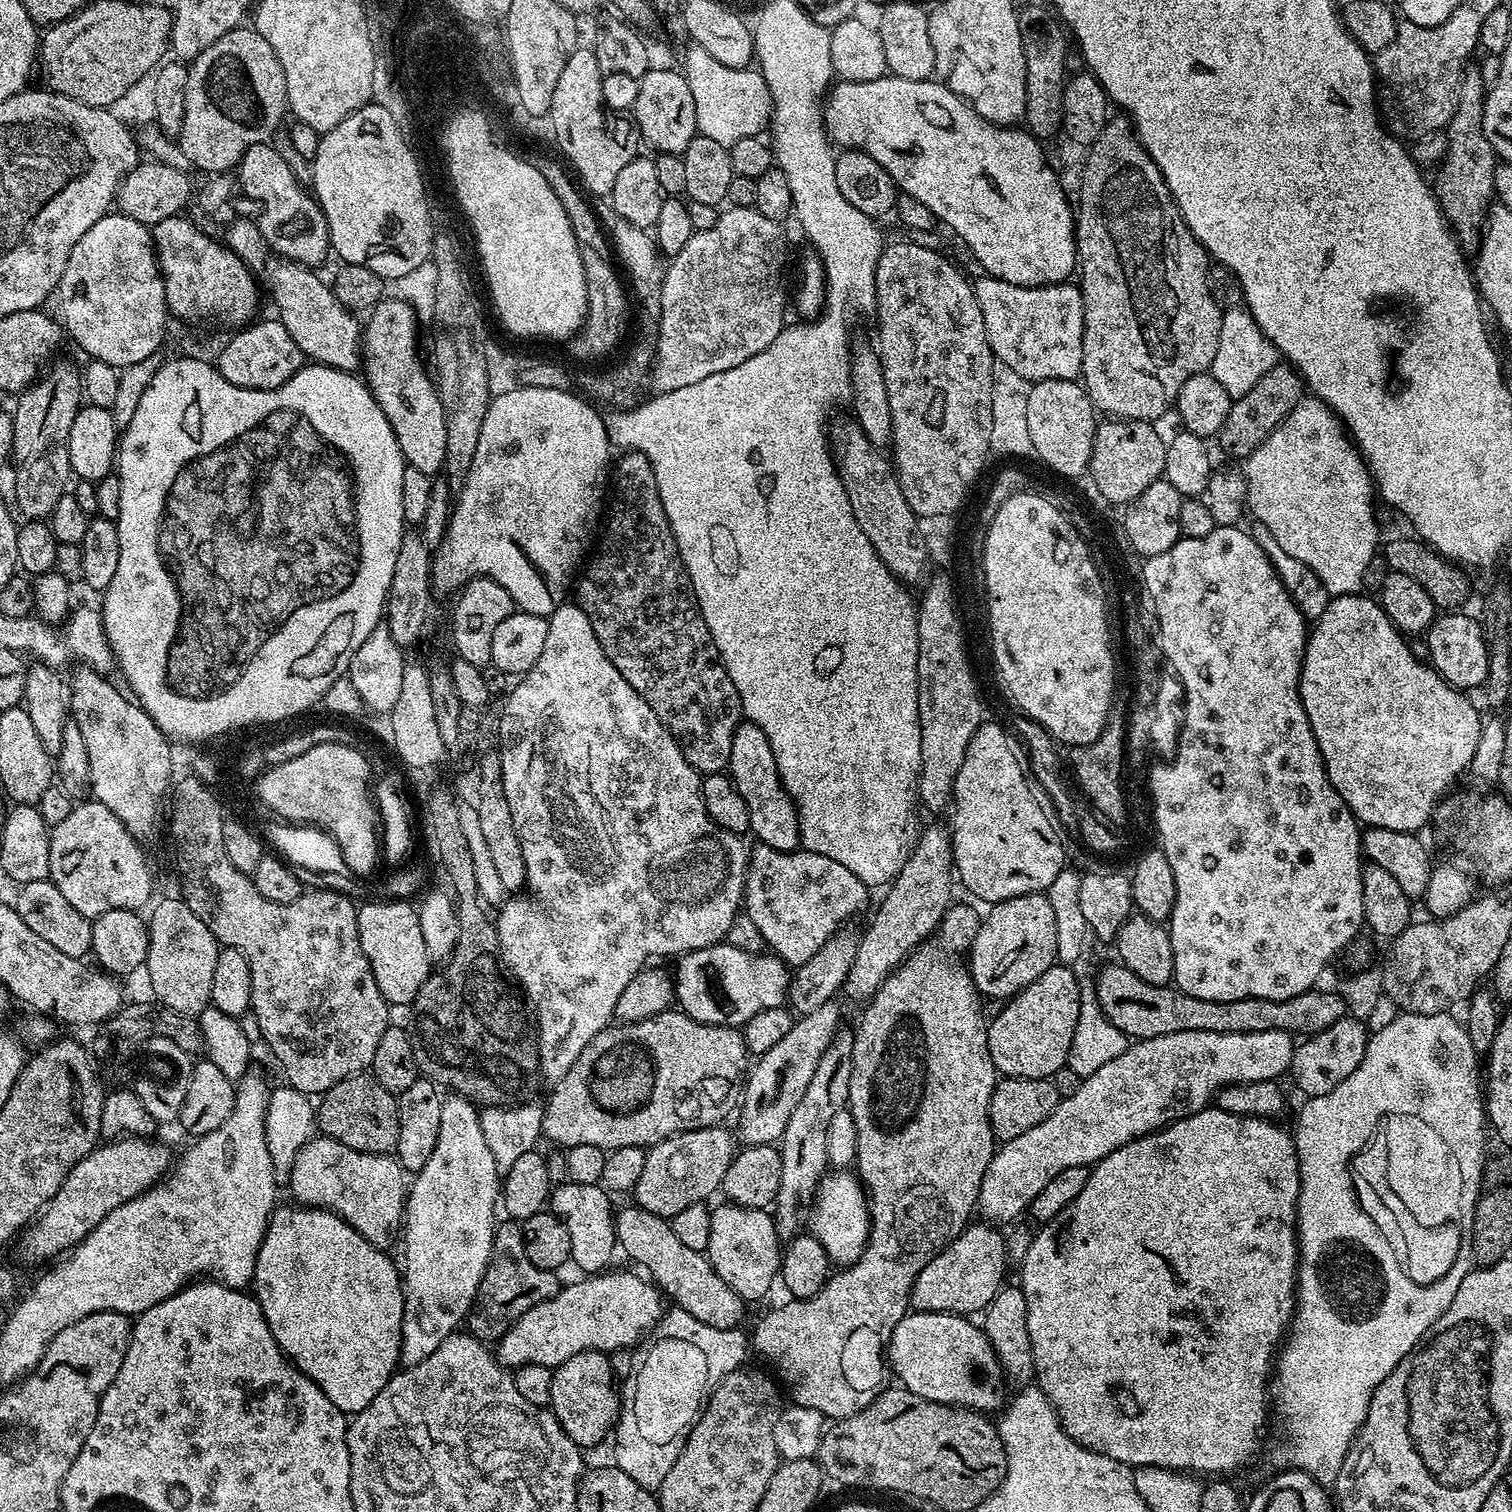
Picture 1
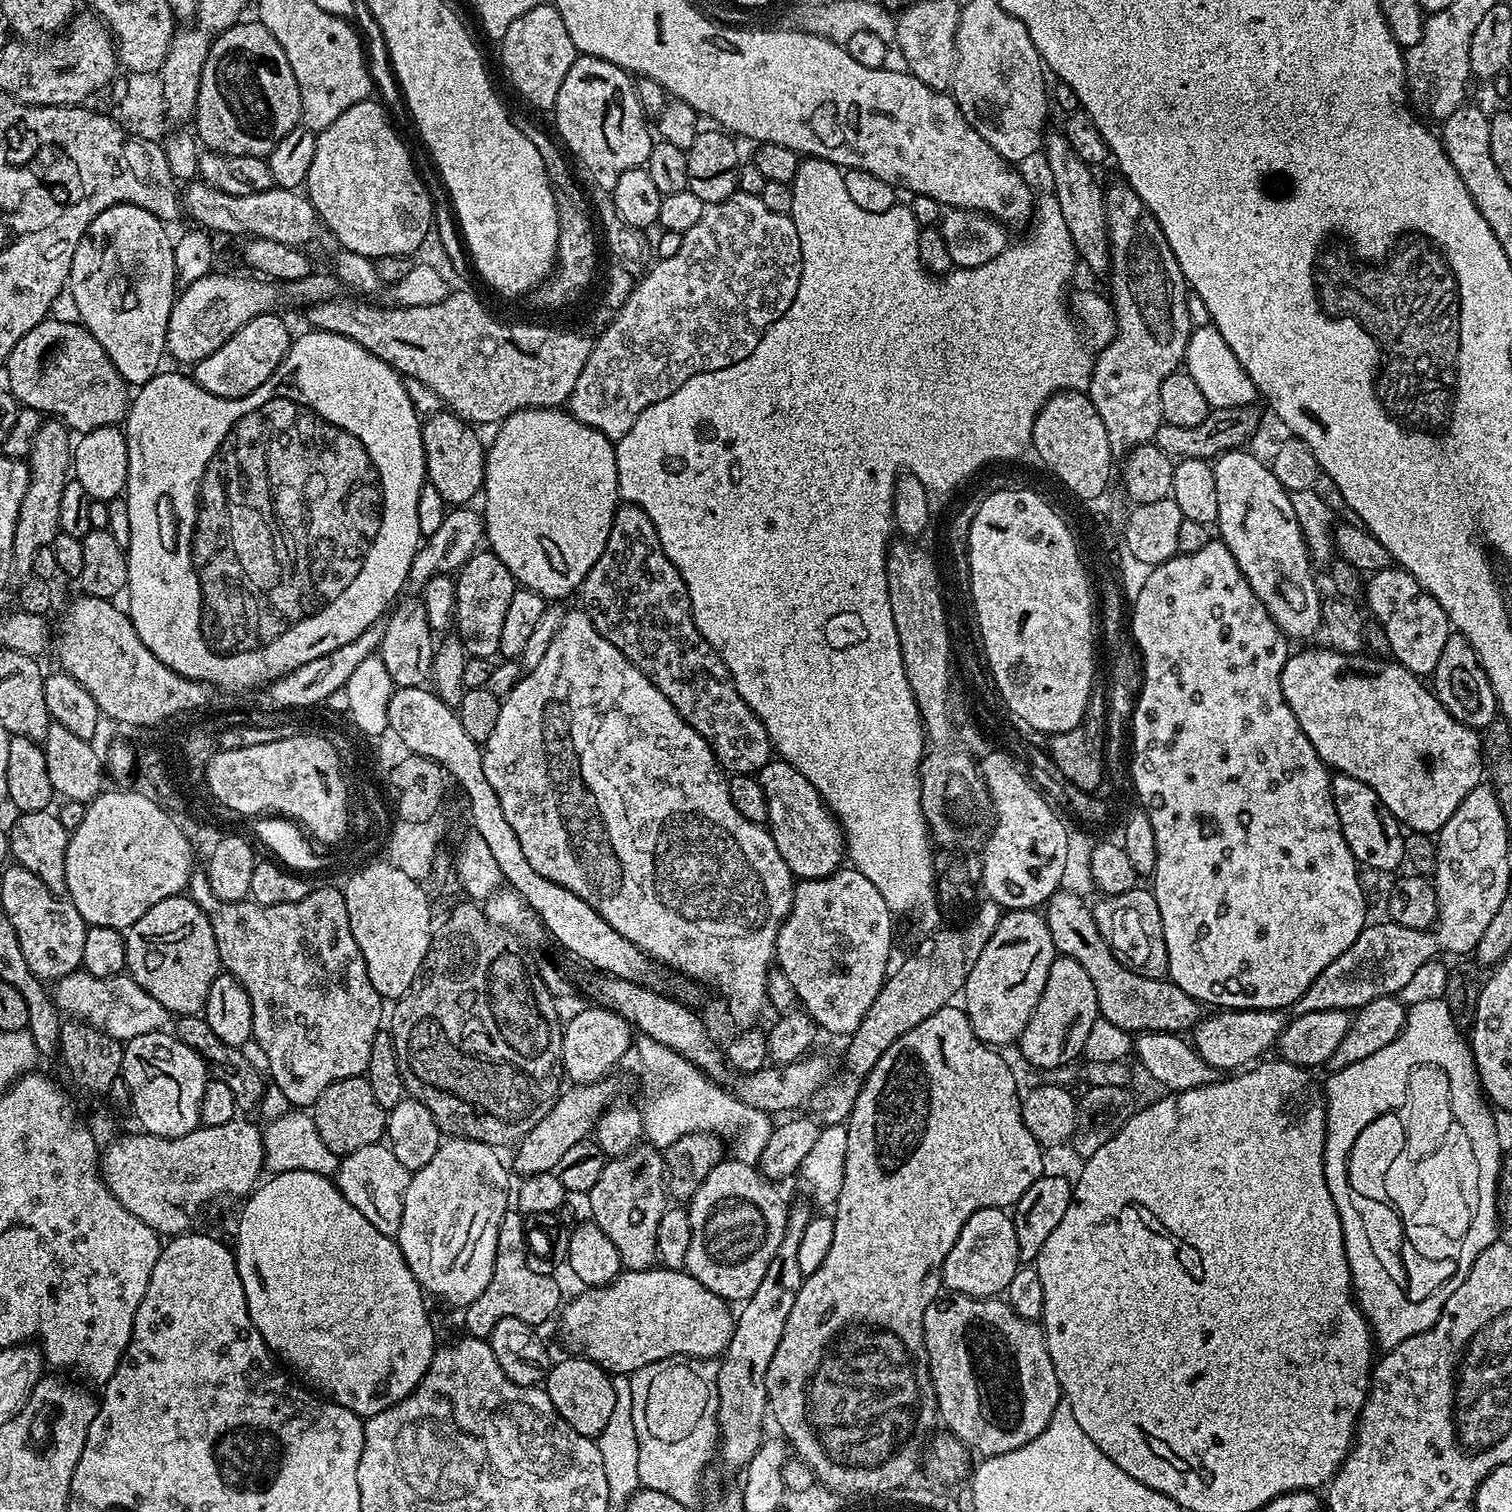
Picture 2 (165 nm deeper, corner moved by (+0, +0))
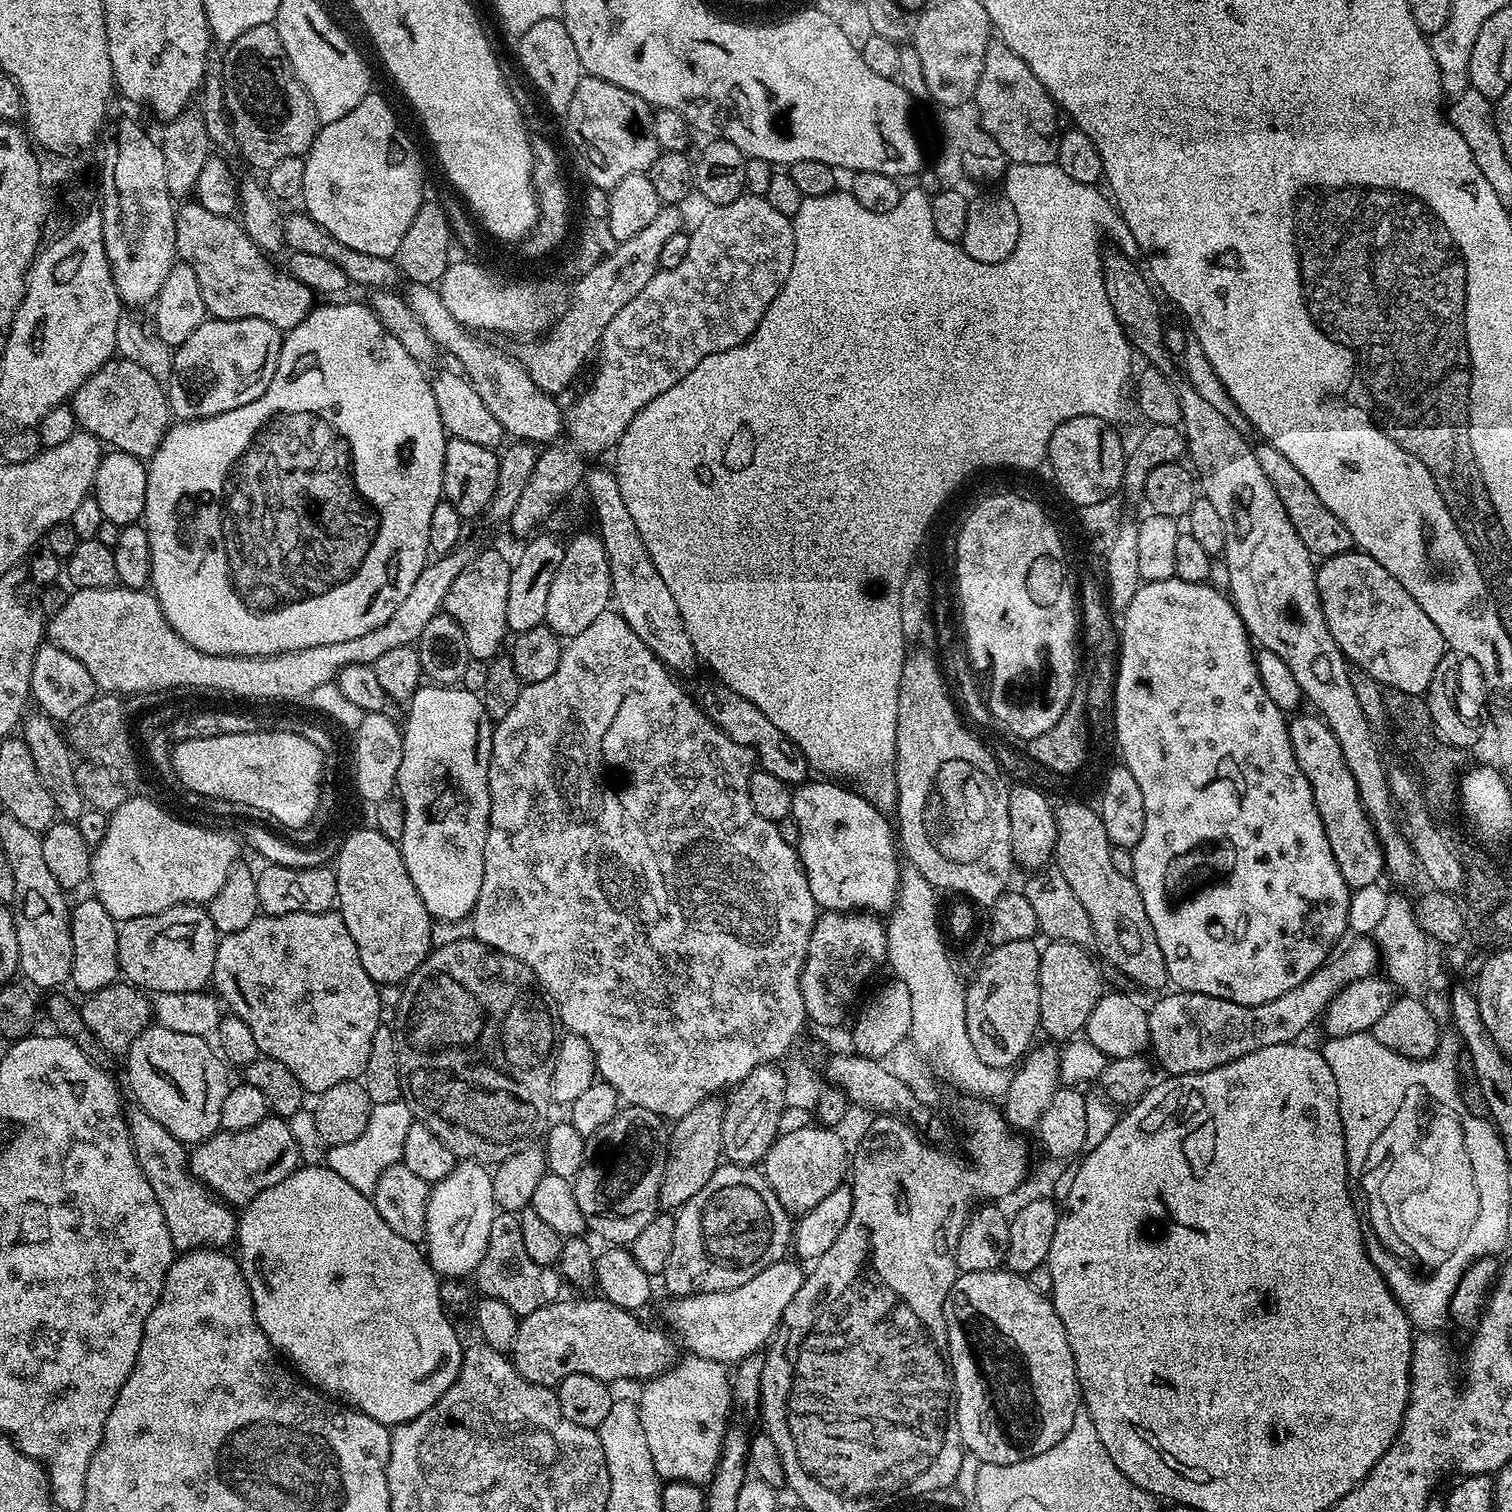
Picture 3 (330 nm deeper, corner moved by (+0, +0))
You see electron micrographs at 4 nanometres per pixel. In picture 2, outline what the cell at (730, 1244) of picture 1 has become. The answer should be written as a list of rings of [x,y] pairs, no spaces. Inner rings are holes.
[[[725,1158],[706,1174],[702,1186],[687,1201],[686,1207],[690,1218],[690,1251],[686,1254],[686,1270],[695,1280],[702,1282],[706,1290],[718,1294],[729,1302],[749,1300],[758,1290],[758,1285],[766,1275],[766,1266],[782,1242],[782,1234],[788,1229],[789,1205],[784,1204],[784,1196],[777,1185],[761,1175],[759,1167]]]

